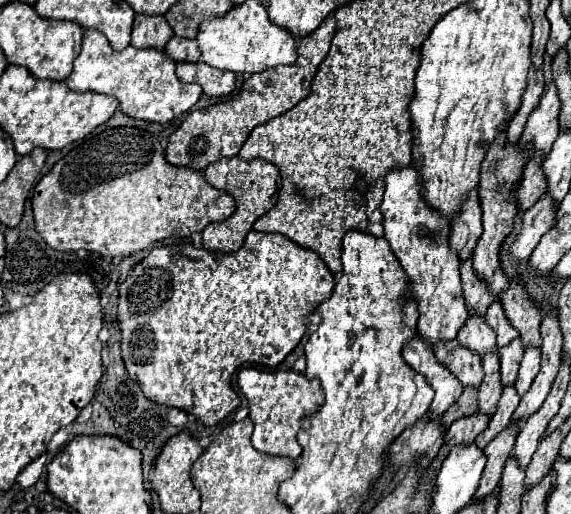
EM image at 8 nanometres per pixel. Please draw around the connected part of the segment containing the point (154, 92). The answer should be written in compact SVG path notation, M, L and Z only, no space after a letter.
M85 30L81 52L75 58L73 72L65 82L75 92L99 92L115 96L123 114L135 120L159 124L165 124L175 116L187 112L191 106L197 104L201 96L201 86L179 82L179 78L175 76L175 62L167 58L165 52L149 48L137 50L133 46L117 52L97 30Z

